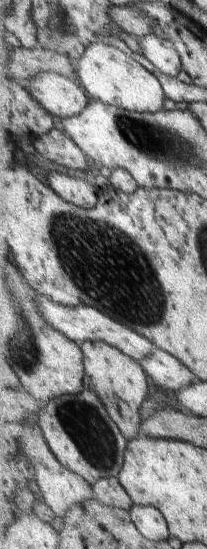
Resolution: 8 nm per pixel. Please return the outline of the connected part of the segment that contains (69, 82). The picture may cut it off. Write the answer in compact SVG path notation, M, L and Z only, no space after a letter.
M55 72L41 73L28 83L28 89L58 120L80 115L90 102L79 81Z

